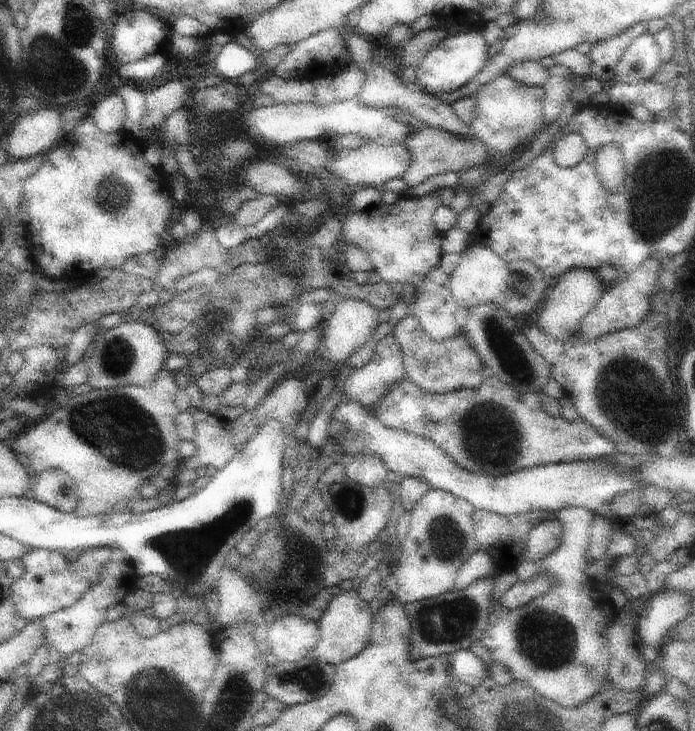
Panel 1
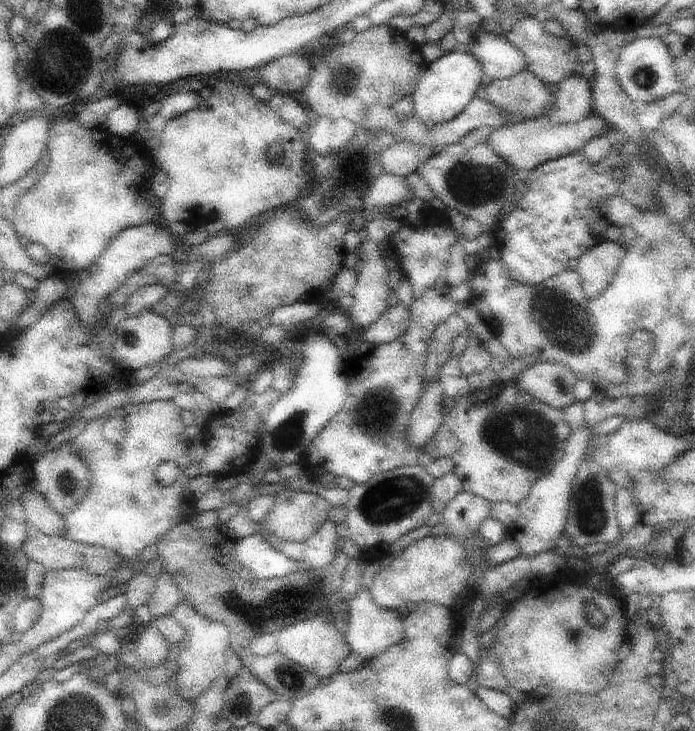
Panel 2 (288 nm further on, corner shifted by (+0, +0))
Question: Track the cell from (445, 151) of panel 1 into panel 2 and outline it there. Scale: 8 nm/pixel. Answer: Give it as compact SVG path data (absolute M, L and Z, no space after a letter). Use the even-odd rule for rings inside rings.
M593 114L591 118L585 118L579 124L555 124L549 120L541 120L541 116L539 116L535 120L523 120L513 126L493 130L491 136L487 138L485 146L493 146L495 154L499 154L499 158L505 158L517 172L521 172L525 176L527 172L531 172L533 168L537 168L545 162L551 162L555 158L563 158L563 156L569 156L575 152L583 152L587 142L601 136L605 130L607 130L607 122L597 114Z

